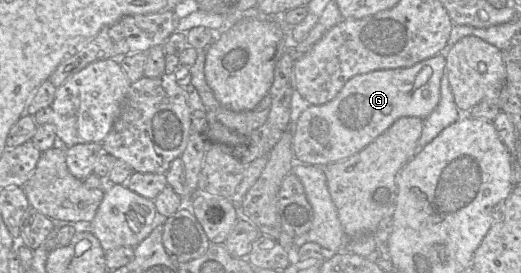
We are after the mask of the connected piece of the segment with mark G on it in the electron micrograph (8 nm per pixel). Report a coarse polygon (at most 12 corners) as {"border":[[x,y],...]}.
{"border":[[442,51],[352,77],[292,125],[295,162],[360,152],[440,99]]}

